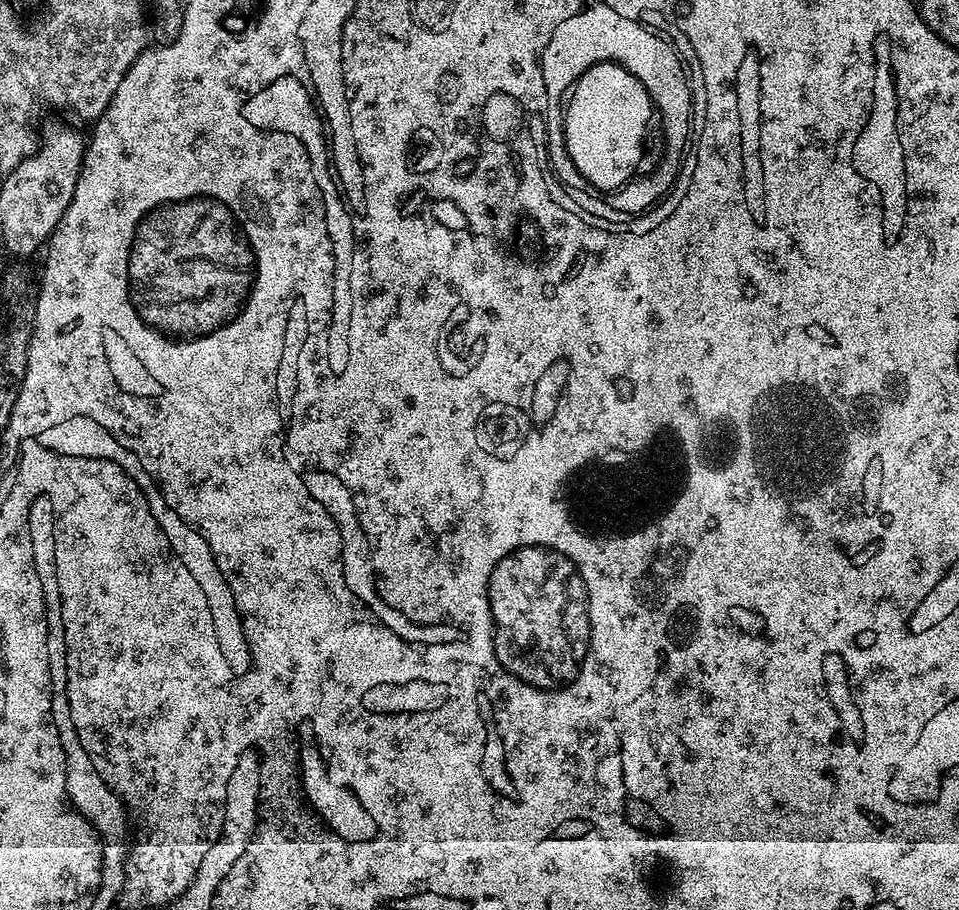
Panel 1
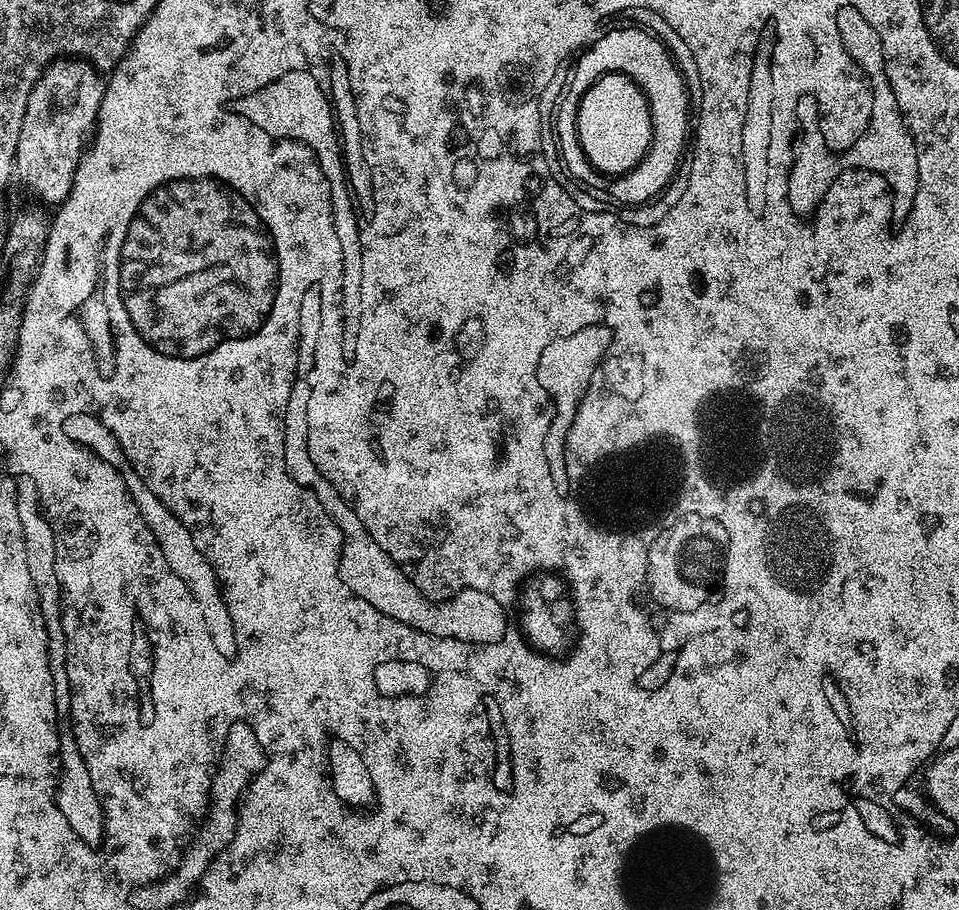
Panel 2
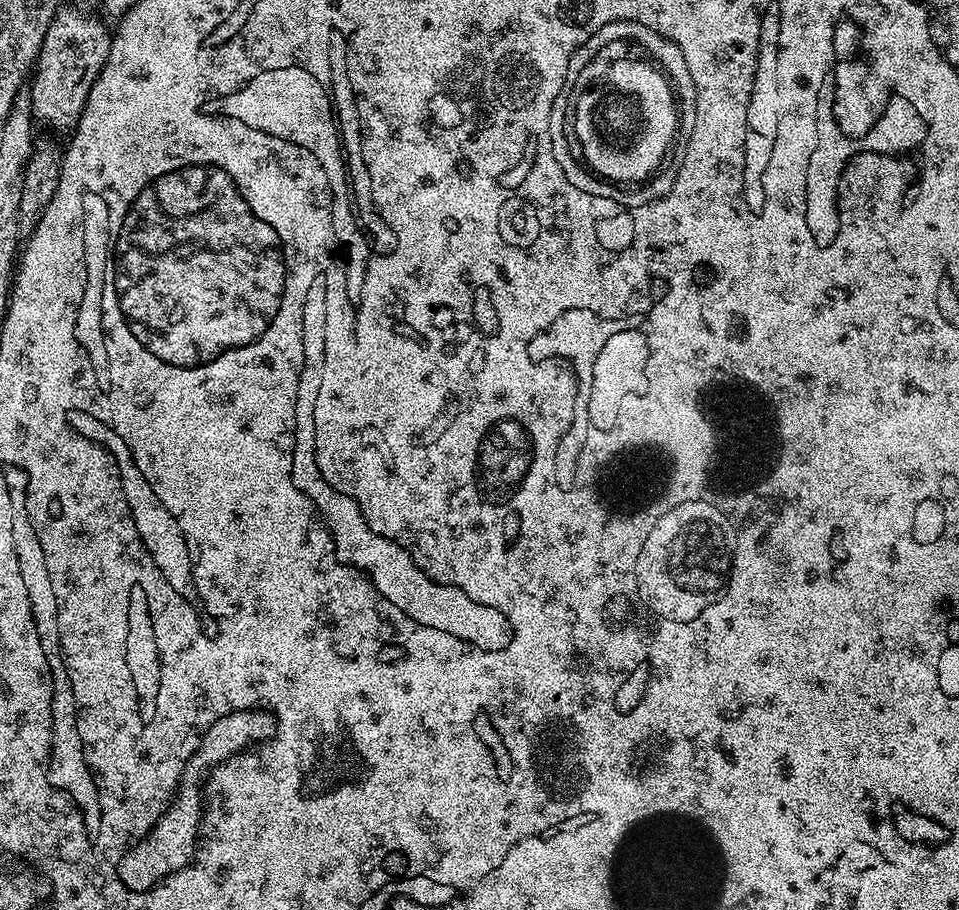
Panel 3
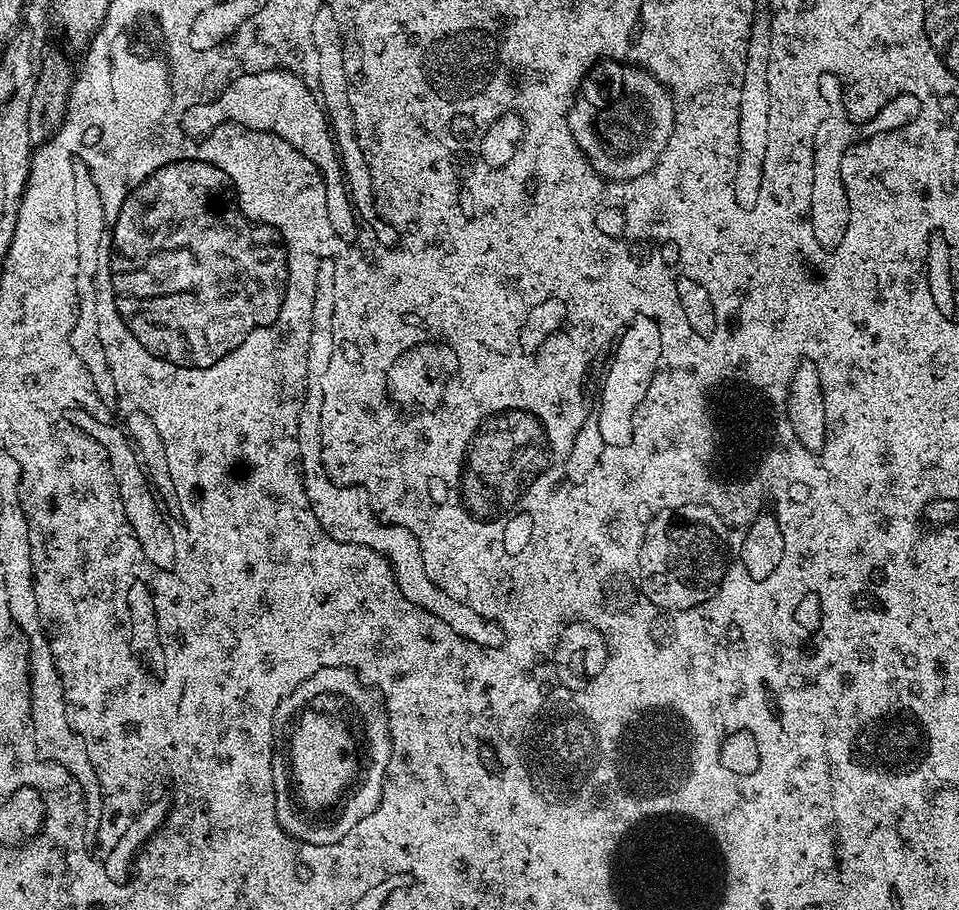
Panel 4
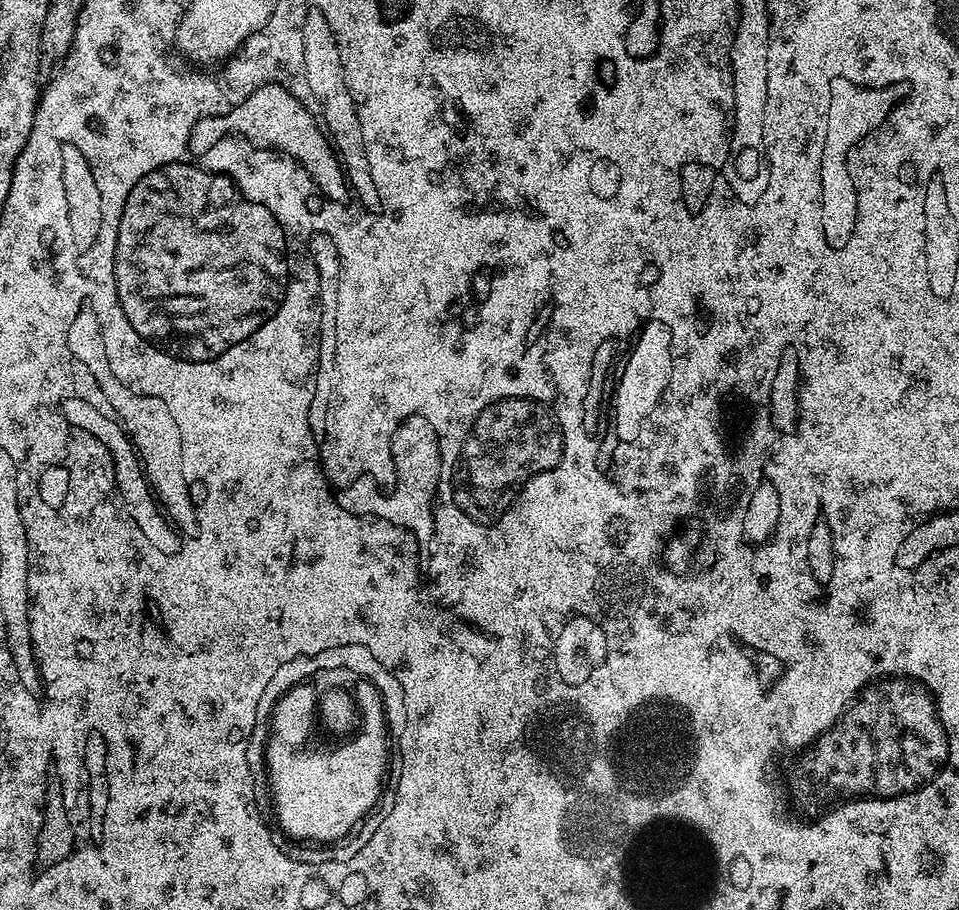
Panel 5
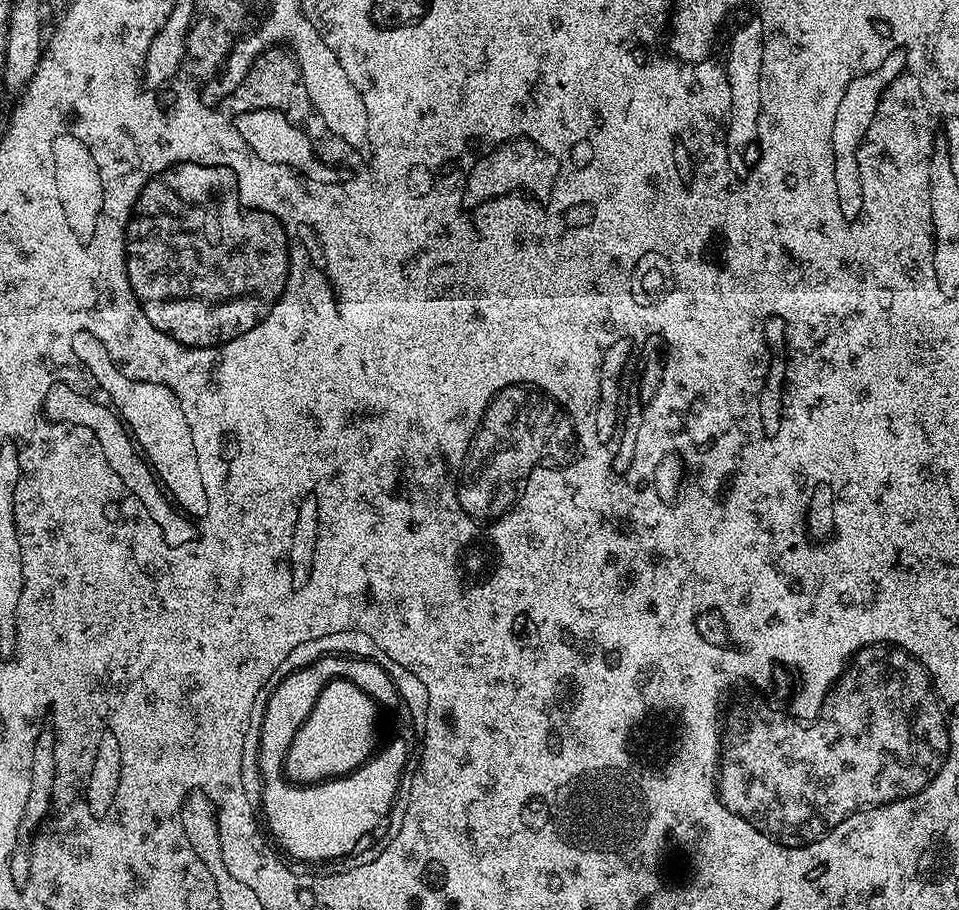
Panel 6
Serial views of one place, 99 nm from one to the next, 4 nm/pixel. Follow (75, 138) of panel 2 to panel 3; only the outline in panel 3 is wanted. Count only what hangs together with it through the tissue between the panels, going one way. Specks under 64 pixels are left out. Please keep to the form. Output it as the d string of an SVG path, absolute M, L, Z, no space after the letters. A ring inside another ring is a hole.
M61 7L53 15L42 38L40 54L36 58L34 75L30 80L33 117L37 121L42 120L46 127L53 128L56 132L67 133L75 129L111 45L110 28L98 17L91 16L88 12L79 12L76 8Z

